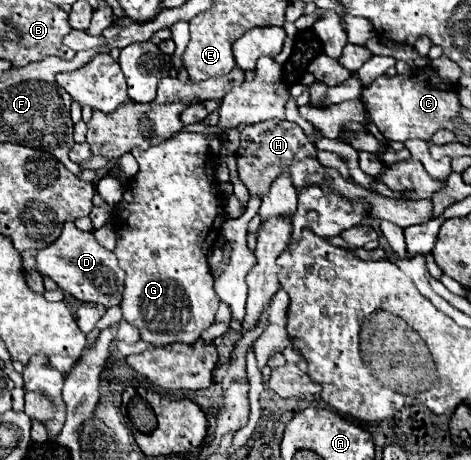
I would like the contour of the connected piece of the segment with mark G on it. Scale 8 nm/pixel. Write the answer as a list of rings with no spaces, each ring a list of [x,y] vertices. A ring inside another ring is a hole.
[[[179,132],[147,150],[131,150],[139,164],[139,172],[129,182],[123,200],[115,206],[113,224],[117,230],[117,246],[113,252],[119,258],[119,266],[123,266],[127,274],[121,300],[123,318],[133,324],[139,330],[141,340],[149,342],[151,346],[167,346],[175,342],[195,344],[201,332],[213,324],[219,298],[213,290],[207,254],[213,248],[223,222],[217,180],[213,174],[219,146],[221,140],[215,136]]]

